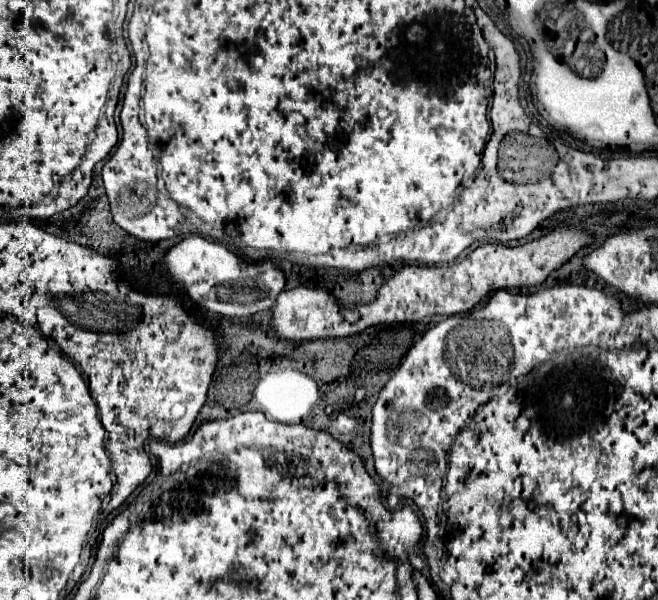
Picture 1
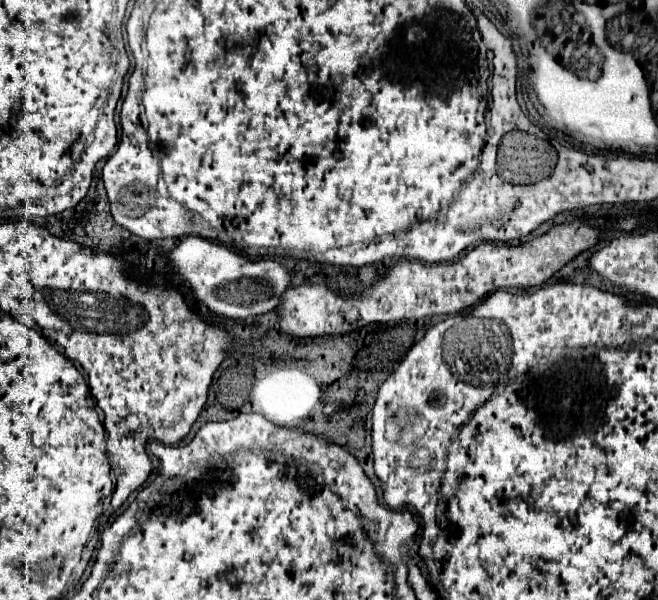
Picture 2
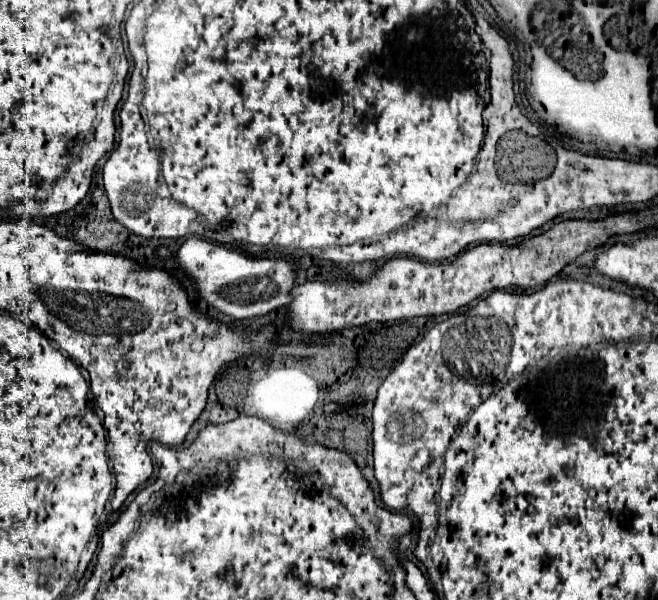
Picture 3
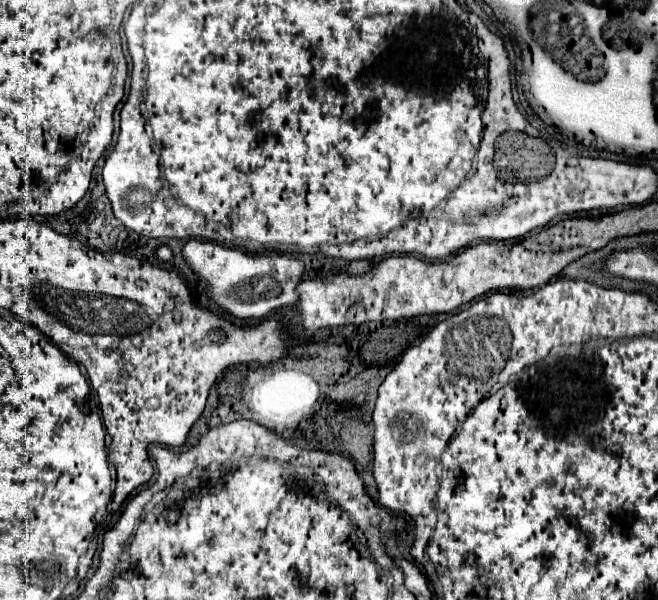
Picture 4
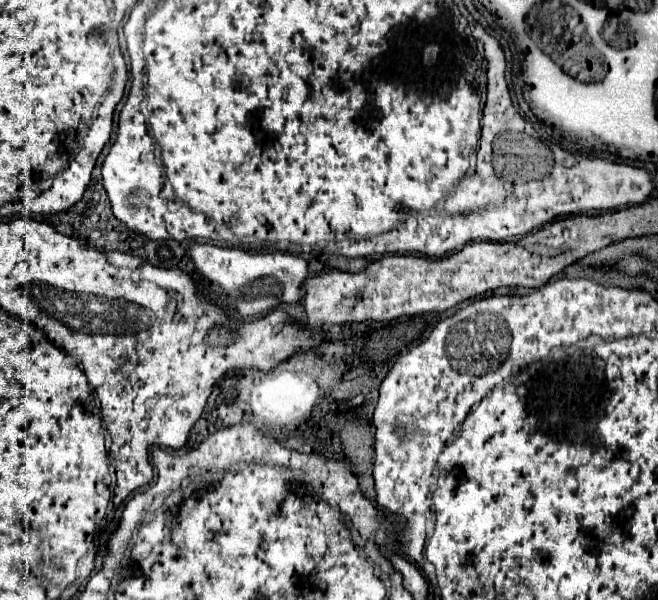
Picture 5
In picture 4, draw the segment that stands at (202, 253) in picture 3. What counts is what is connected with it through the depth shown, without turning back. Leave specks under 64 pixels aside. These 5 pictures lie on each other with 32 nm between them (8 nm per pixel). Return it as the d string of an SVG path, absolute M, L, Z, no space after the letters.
M188 240L182 254L194 274L202 282L206 282L208 294L210 298L214 298L216 306L232 314L234 318L264 318L272 310L294 304L298 300L296 286L302 280L304 262L290 254L256 256L236 248L224 248L200 240Z

